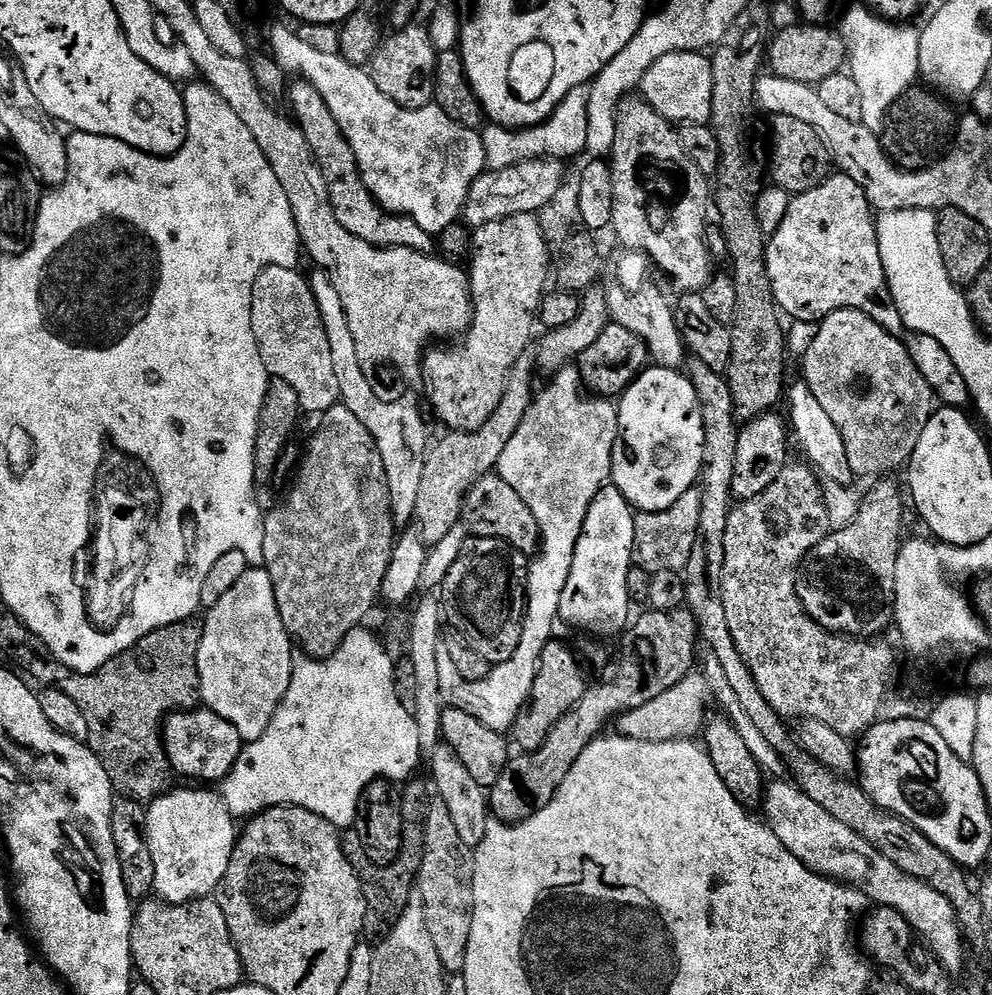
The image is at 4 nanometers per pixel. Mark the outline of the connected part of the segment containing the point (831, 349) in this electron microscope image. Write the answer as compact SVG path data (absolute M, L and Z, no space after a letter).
M840 308L819 321L819 328L820 333L809 342L808 349L804 352L802 380L808 384L815 398L818 398L819 405L830 414L831 421L842 434L854 476L884 478L896 474L892 472L899 468L901 471L912 459L918 438L922 438L926 422L930 422L932 413L938 407L936 393L908 353L907 343L899 335L878 326L878 322L874 322L874 318L870 318L865 312L860 312L857 308Z

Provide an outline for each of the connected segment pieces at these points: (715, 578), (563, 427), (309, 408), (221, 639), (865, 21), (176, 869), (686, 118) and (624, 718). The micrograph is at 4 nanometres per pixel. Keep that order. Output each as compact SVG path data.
M691 359L687 363L686 370L695 393L698 394L704 430L703 470L698 481L701 489L702 514L699 515L698 534L695 536L690 561L683 573L684 585L687 587L685 605L698 623L699 637L703 643L705 640L708 644L707 649L718 658L730 687L738 697L745 713L749 715L763 737L774 746L774 750L784 760L787 771L789 773L792 771L796 775L795 785L811 801L818 802L818 805L822 806L831 817L838 818L845 826L850 826L855 834L864 838L870 846L874 846L879 854L894 862L900 870L940 891L946 899L951 900L957 913L962 914L964 904L968 904L974 898L973 893L968 892L968 880L964 877L967 876L965 869L961 868L958 862L954 862L950 854L938 850L938 846L934 846L934 842L930 842L930 838L926 838L926 834L922 834L910 822L878 806L878 802L867 796L859 783L851 784L851 779L828 771L822 762L811 757L794 739L793 729L789 727L784 717L779 716L762 697L756 676L742 658L736 644L737 637L730 633L721 590L725 562L726 522L729 520L732 508L731 486L740 426L733 410L733 395L730 394L727 379L700 359Z
M569 366L560 369L551 377L552 384L548 384L544 389L535 393L531 406L528 408L528 413L522 418L522 426L518 426L518 430L514 430L514 438L510 438L510 443L507 444L506 450L502 450L502 458L498 465L498 475L507 482L510 486L514 486L514 490L518 490L518 495L521 496L522 502L526 502L526 506L530 506L530 514L534 514L534 518L538 522L538 530L540 531L540 546L535 553L532 565L529 563L528 576L526 572L526 611L524 613L524 629L522 630L522 638L518 642L518 650L514 650L514 654L510 658L506 658L506 662L495 665L486 678L481 681L468 681L458 674L458 669L449 655L448 648L440 644L438 648L438 669L441 696L445 705L457 708L458 710L466 710L466 714L474 714L474 718L478 718L478 722L482 722L484 726L490 726L490 730L495 732L502 732L505 734L511 733L514 722L518 718L518 714L524 709L530 698L530 690L534 690L534 678L538 674L538 666L542 658L542 650L546 650L548 643L553 640L556 626L558 627L559 616L559 603L562 597L562 590L566 587L567 579L571 574L571 563L574 562L575 547L578 544L579 535L582 534L583 523L586 522L587 511L590 510L591 503L594 502L595 496L599 494L600 488L609 483L612 475L612 454L618 447L618 437L620 434L620 427L618 426L618 414L616 413L617 405L611 399L589 394L584 387L584 379L580 377L579 367Z
M286 266L264 268L254 282L250 322L269 377L287 382L294 389L294 394L298 394L298 402L305 413L323 414L330 411L335 404L341 403L338 377L334 375L330 341L326 339L326 326L322 326L322 314L318 314L318 302L312 293L309 277L302 273L303 271Z
M249 566L236 585L227 594L222 594L222 599L213 608L207 609L205 616L208 617L202 620L202 646L198 646L198 678L203 707L226 718L245 742L262 738L266 726L270 726L270 718L274 718L282 698L286 698L286 690L290 690L294 655L294 641L286 626L282 626L282 614L278 610L274 582L268 569Z
M863 2L852 5L844 14L838 30L848 45L848 68L861 91L862 118L860 123L878 132L883 128L884 118L890 106L919 77L920 35L912 30L874 12Z
M188 786L192 788L180 788L175 790L169 790L164 795L157 798L157 800L151 801L147 805L146 811L148 817L146 818L146 830L148 831L148 845L150 846L150 854L154 858L154 874L156 875L156 887L154 889L155 895L159 899L163 900L166 904L191 904L194 900L202 900L211 897L215 893L216 889L220 887L222 878L226 874L226 870L230 866L230 858L232 852L236 849L236 842L238 839L238 824L234 817L230 814L230 810L224 805L223 795L217 794L216 796L212 792L207 792L207 787L204 786Z
M679 52L658 58L642 78L639 95L673 125L707 125L714 90L712 61L704 52Z
M693 670L660 697L621 713L616 720L616 725L618 724L616 730L619 735L634 738L636 741L692 740L703 731L708 716L706 708L713 700L712 688L703 672Z

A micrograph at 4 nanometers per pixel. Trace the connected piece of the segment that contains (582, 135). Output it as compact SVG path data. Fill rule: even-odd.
M587 83L570 90L552 115L544 123L537 124L533 128L513 130L504 125L487 125L481 131L481 140L487 154L487 165L493 170L504 169L535 156L545 155L548 151L554 150L552 152L558 154L561 148L565 148L572 154L580 152L582 154L586 150L591 88L591 85ZM547 148L552 150L547 150Z

